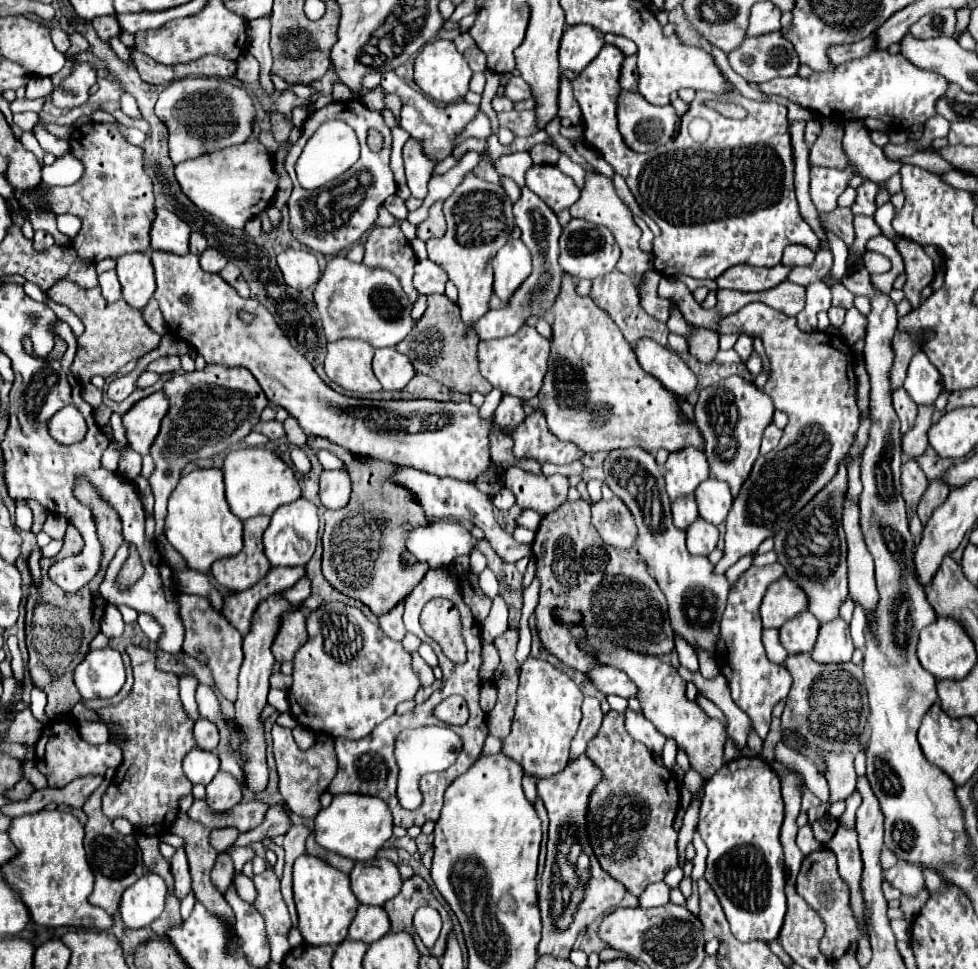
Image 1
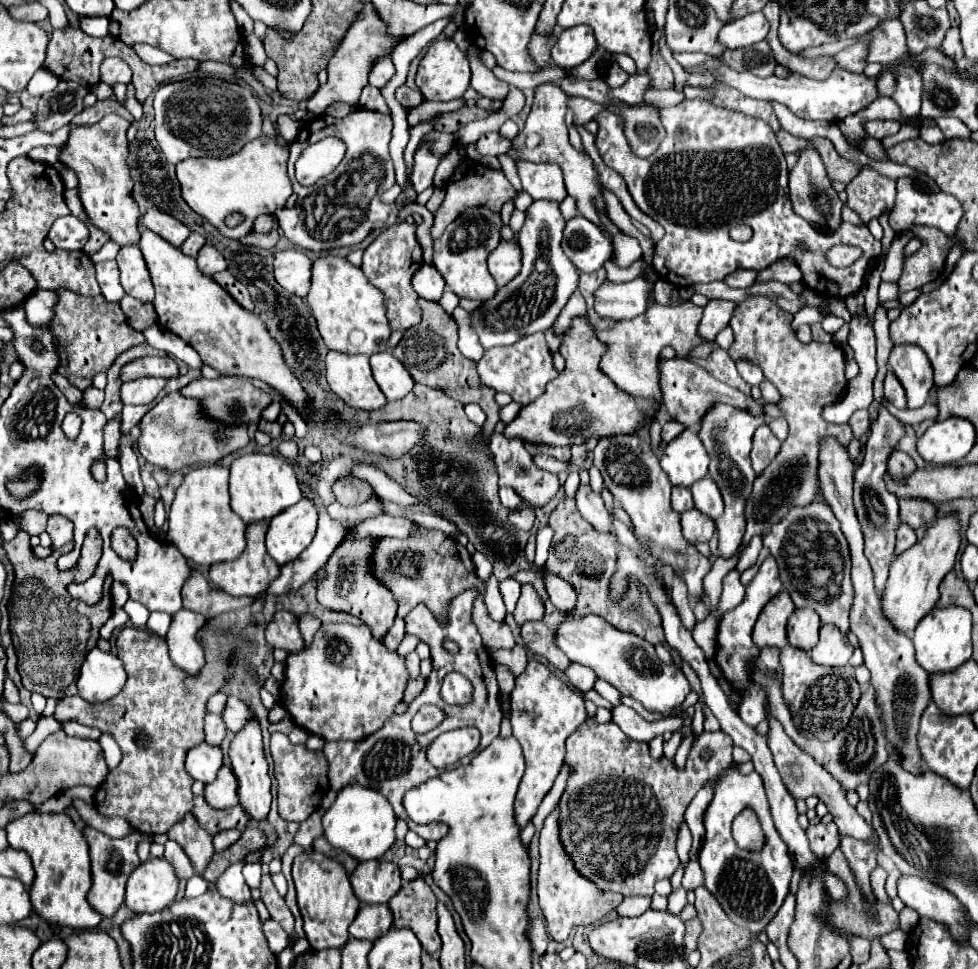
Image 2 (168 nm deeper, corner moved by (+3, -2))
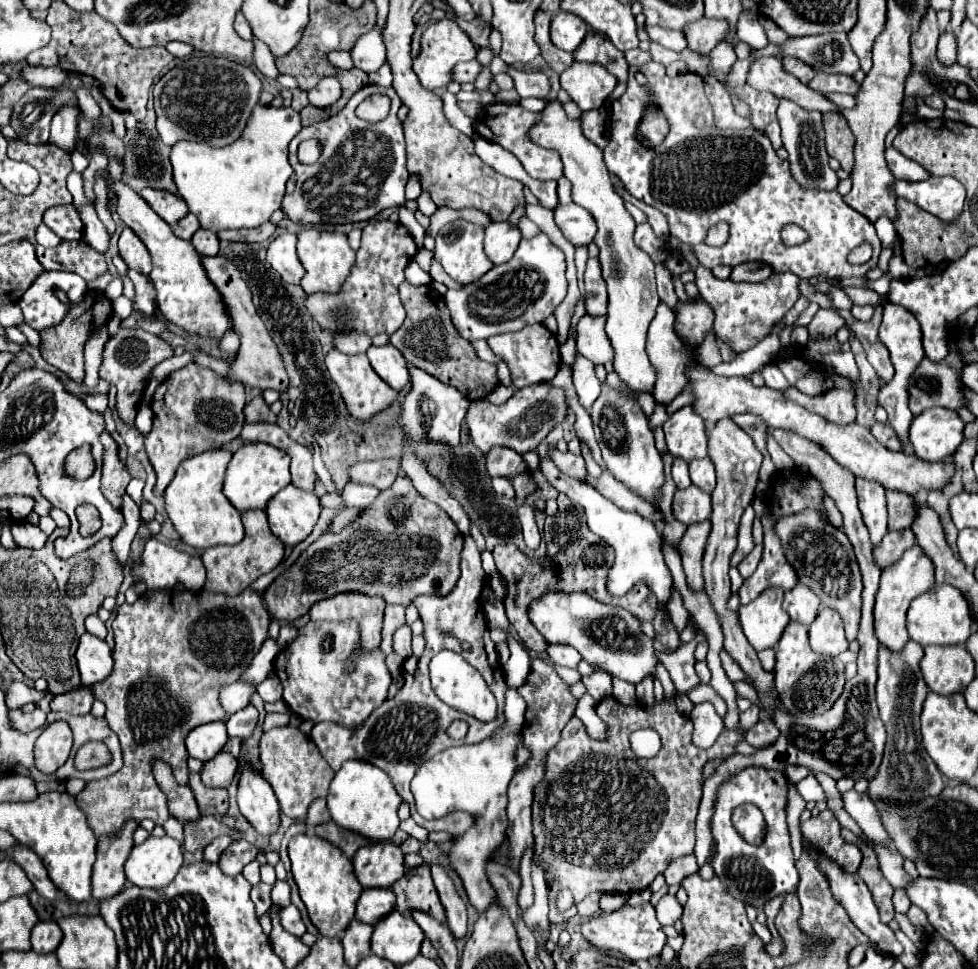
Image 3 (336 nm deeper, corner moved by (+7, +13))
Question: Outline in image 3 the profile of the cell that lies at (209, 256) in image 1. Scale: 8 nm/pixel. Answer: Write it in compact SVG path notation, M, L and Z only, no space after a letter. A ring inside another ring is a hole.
M199 229L195 233L195 237L191 239L193 247L197 249L199 255L203 257L215 257L219 253L219 239L213 231L207 231L207 229Z

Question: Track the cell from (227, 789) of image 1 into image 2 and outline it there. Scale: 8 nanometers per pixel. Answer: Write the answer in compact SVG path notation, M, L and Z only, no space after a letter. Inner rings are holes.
M223 766L213 784L205 786L205 800L211 808L223 810L239 804L237 798L237 778L229 766Z

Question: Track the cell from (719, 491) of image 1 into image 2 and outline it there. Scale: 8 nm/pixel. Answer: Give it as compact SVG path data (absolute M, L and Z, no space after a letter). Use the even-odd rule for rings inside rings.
M707 476L699 482L695 482L691 486L691 492L693 492L693 500L695 500L695 508L701 510L703 514L711 516L711 518L717 518L723 514L723 498L721 498L721 492L717 488L717 484Z

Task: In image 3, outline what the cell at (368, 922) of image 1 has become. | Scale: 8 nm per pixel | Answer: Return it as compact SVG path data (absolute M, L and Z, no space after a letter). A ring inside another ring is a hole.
M363 889L357 901L355 919L361 923L375 925L389 911L393 911L393 907L395 907L395 895L391 889Z

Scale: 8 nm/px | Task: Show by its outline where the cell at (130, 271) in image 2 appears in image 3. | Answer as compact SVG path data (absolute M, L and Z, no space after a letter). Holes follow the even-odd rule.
M125 227L121 237L119 237L119 255L121 259L135 271L149 275L151 273L151 257L143 241L129 229Z

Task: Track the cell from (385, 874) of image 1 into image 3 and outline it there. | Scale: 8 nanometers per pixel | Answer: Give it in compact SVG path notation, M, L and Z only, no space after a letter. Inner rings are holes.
M369 843L353 857L355 877L365 887L391 887L405 873L403 851L389 843Z

